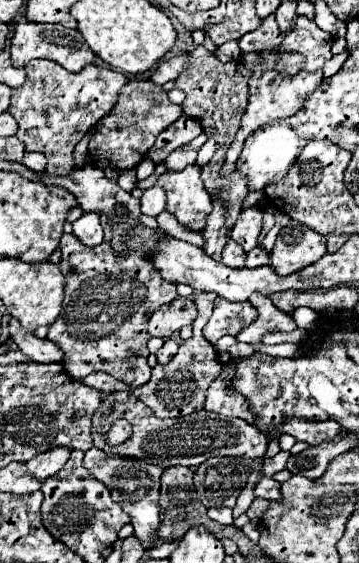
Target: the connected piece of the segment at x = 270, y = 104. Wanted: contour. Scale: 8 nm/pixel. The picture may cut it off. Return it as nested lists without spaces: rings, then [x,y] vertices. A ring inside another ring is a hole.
[[[299,16],[295,20],[293,30],[285,36],[285,40],[275,50],[271,50],[271,56],[269,56],[269,50],[259,52],[263,60],[261,64],[253,66],[253,74],[249,80],[249,104],[247,104],[241,128],[237,132],[237,138],[227,150],[227,160],[225,160],[225,166],[221,168],[221,176],[229,176],[235,170],[235,160],[239,158],[243,142],[249,134],[267,126],[269,122],[293,116],[299,108],[303,108],[307,96],[323,80],[321,68],[333,56],[331,44],[333,44],[333,36],[329,32],[323,32],[313,20]]]

